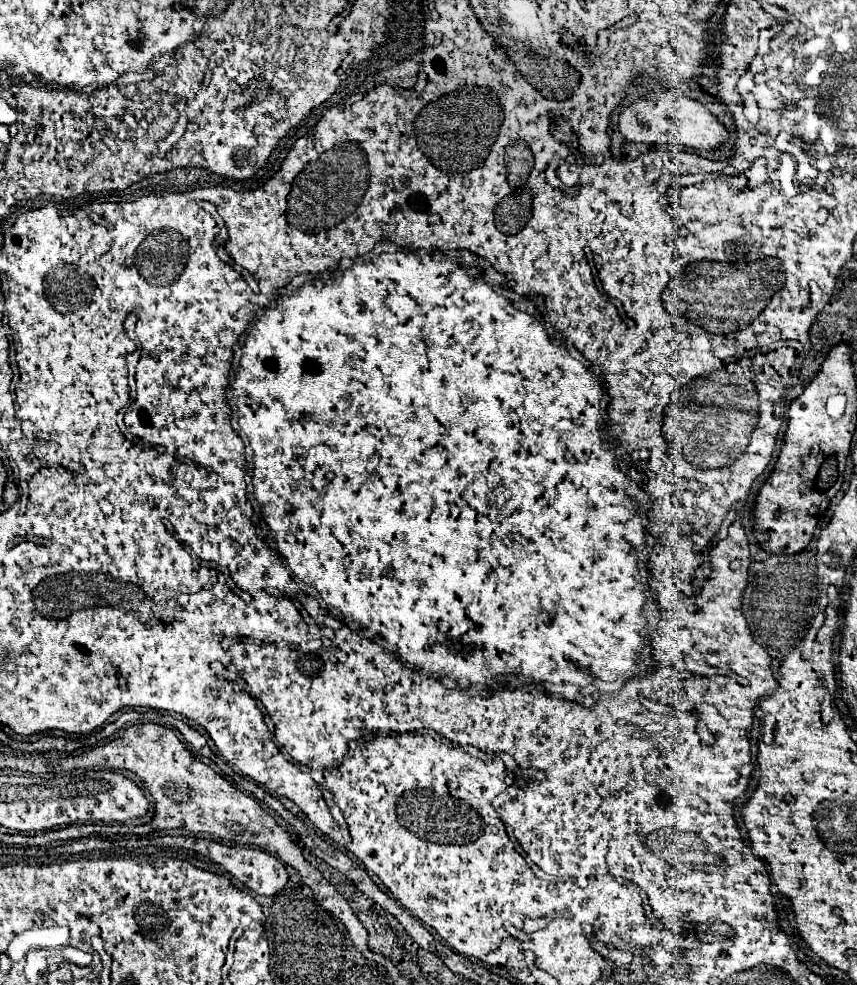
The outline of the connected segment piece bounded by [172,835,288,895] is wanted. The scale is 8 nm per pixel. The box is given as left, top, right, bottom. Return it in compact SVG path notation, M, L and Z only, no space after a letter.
M184 835L172 837L172 843L176 847L186 847L186 849L192 849L196 853L206 855L208 859L212 859L218 865L222 865L228 873L232 873L234 877L238 877L242 883L246 883L250 889L254 889L260 895L274 895L288 881L284 863L280 859L276 859L274 855L264 853L260 849L252 849L252 847L228 847L228 845L222 845L222 843L206 839L206 837L184 837Z

